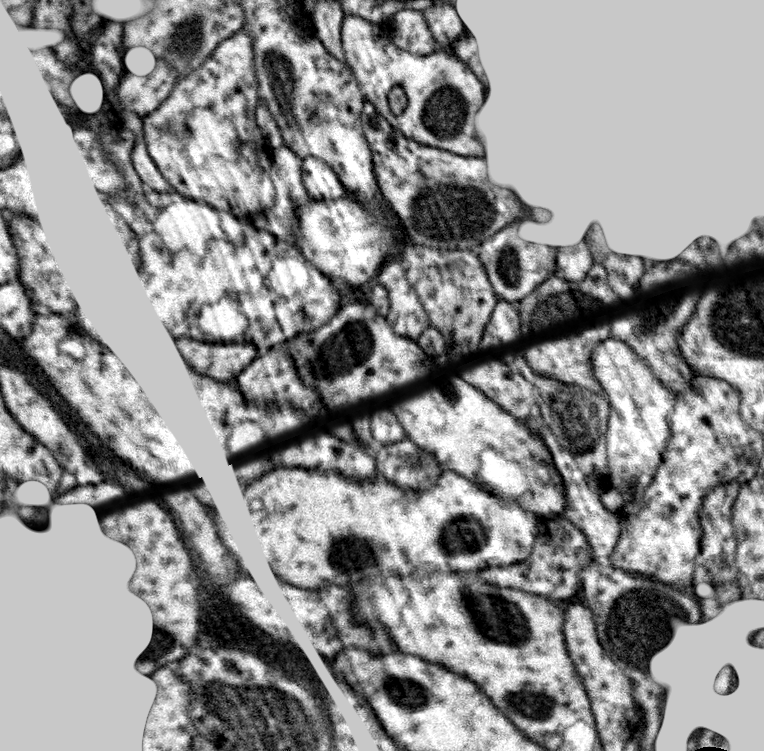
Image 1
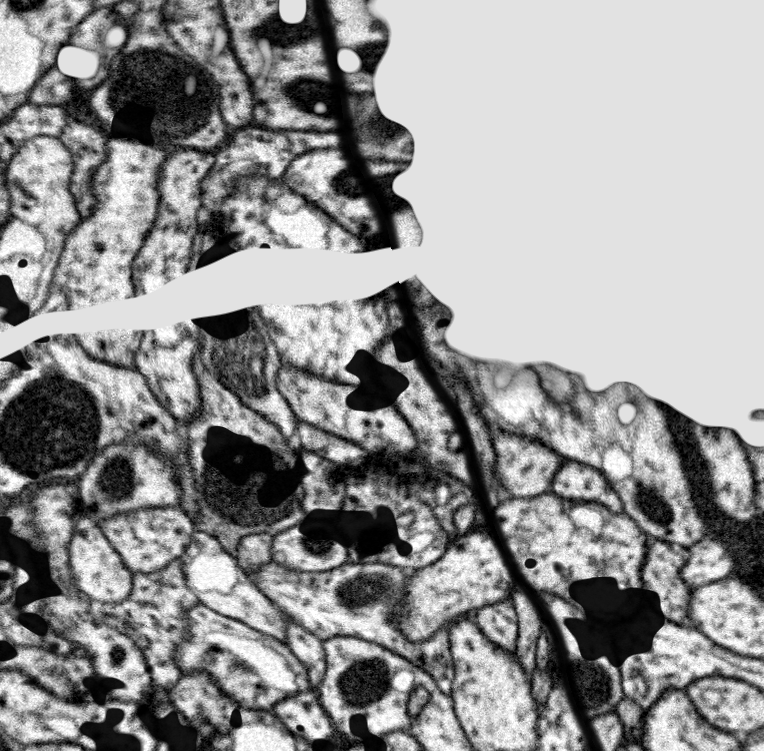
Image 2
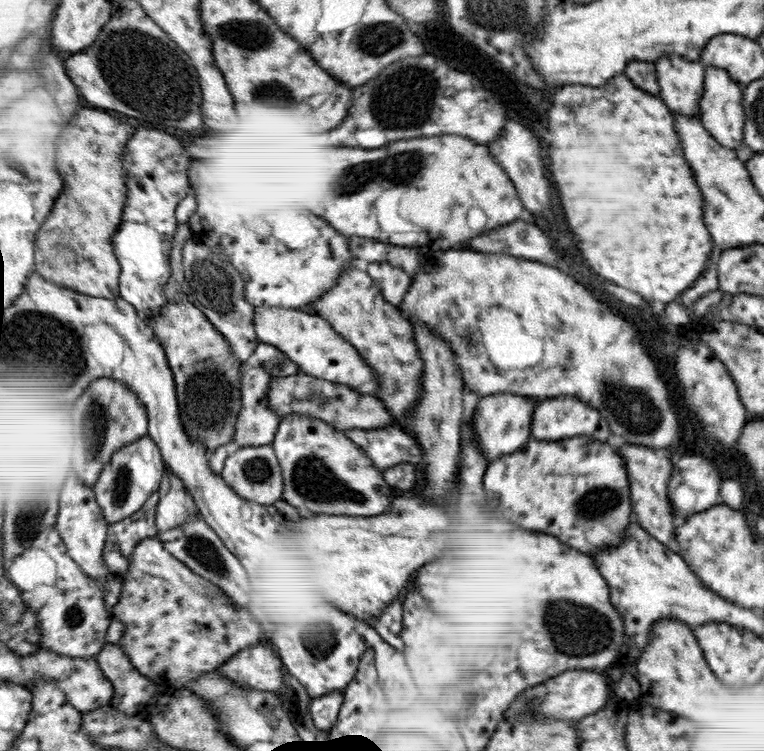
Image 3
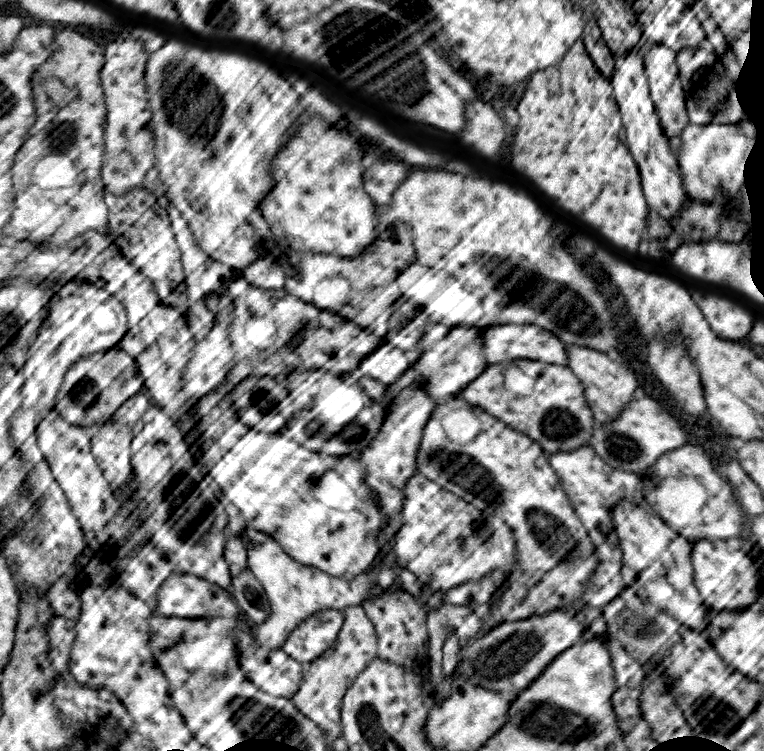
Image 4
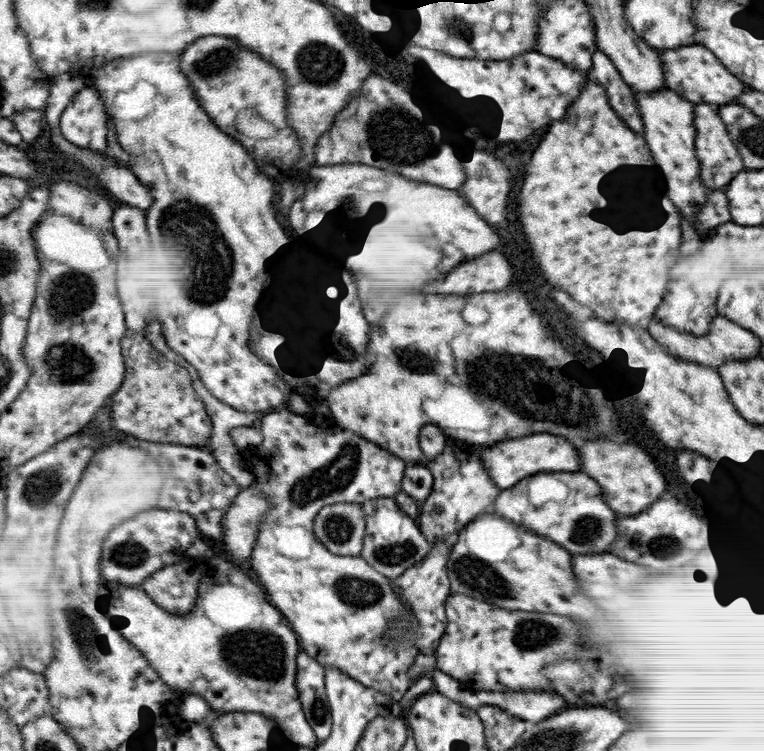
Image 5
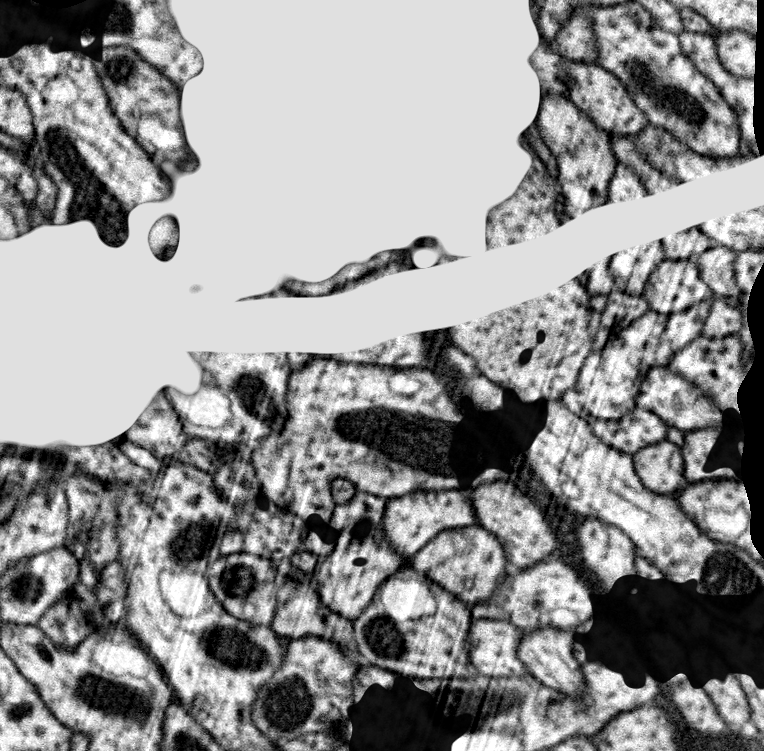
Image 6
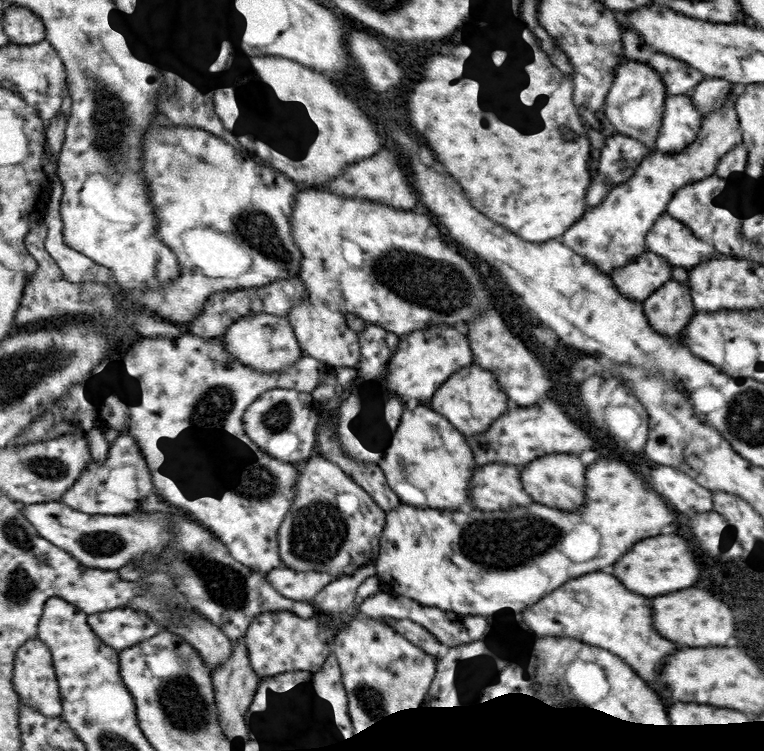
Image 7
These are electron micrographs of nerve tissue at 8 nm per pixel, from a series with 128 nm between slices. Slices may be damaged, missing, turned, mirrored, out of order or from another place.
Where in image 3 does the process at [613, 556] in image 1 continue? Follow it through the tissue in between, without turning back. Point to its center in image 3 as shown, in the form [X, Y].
[77, 251]

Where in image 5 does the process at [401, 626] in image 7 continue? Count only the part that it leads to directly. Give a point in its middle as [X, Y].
[503, 729]

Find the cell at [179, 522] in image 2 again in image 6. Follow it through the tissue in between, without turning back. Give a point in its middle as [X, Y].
[26, 594]

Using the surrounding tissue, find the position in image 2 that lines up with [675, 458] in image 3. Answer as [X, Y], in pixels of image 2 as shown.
[678, 544]

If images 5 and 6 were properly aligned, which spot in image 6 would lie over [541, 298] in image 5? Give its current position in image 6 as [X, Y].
[464, 375]

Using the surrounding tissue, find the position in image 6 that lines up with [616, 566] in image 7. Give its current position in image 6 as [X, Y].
[587, 738]

